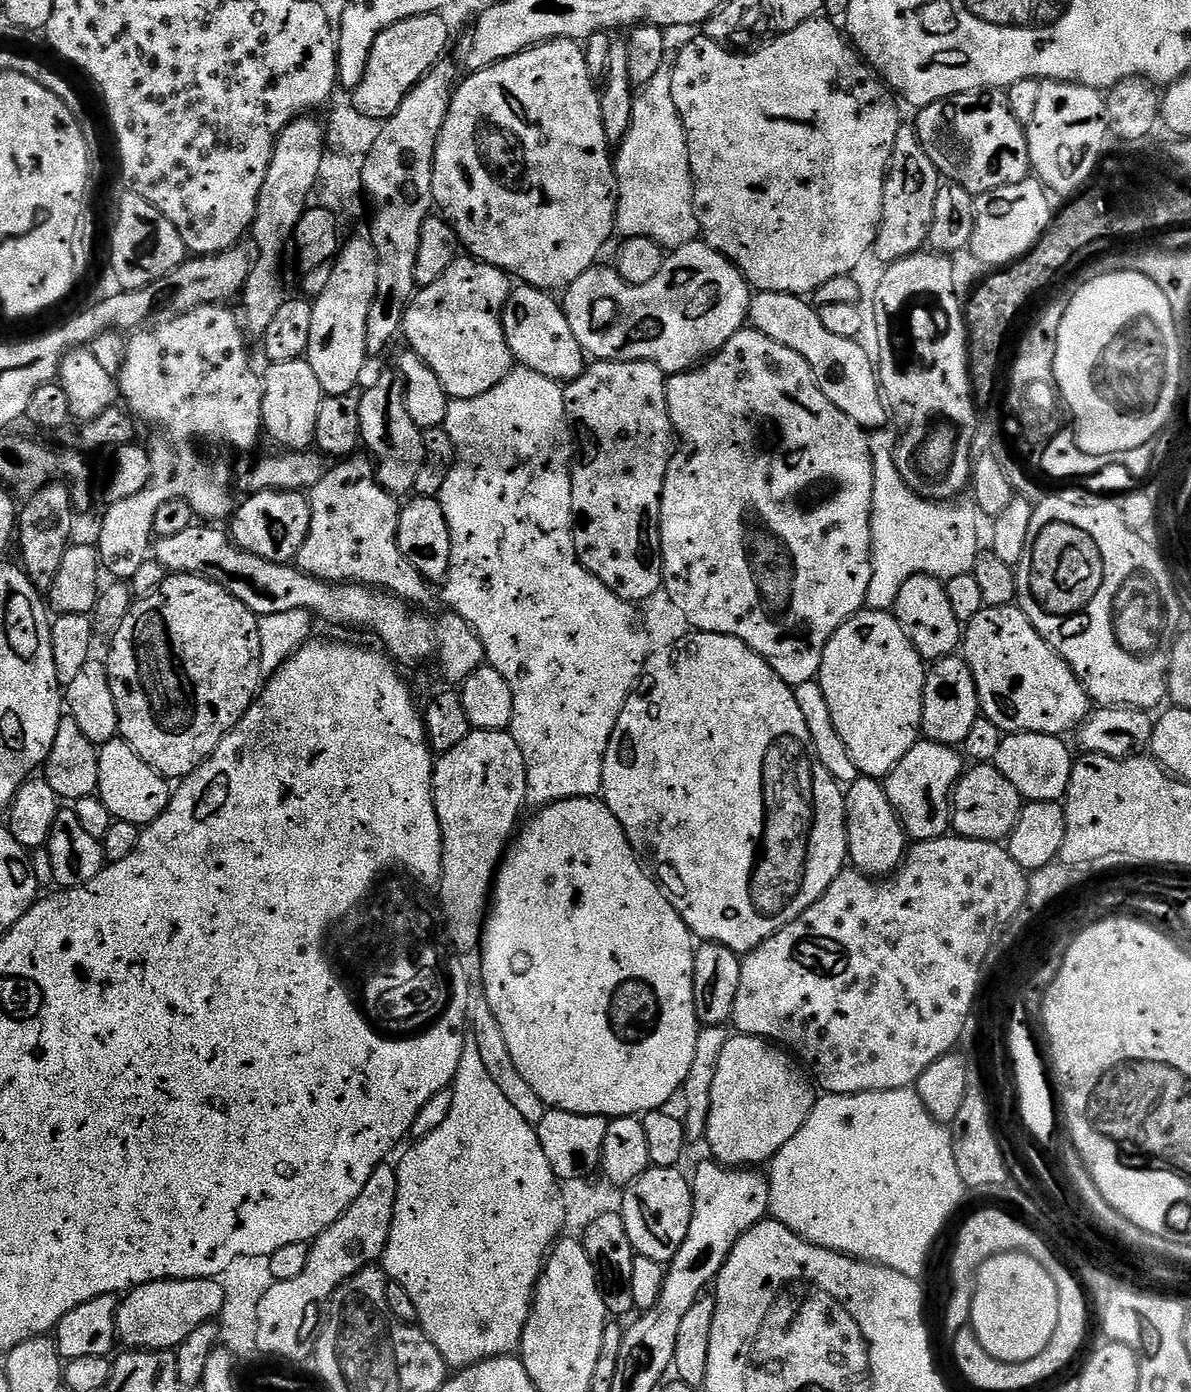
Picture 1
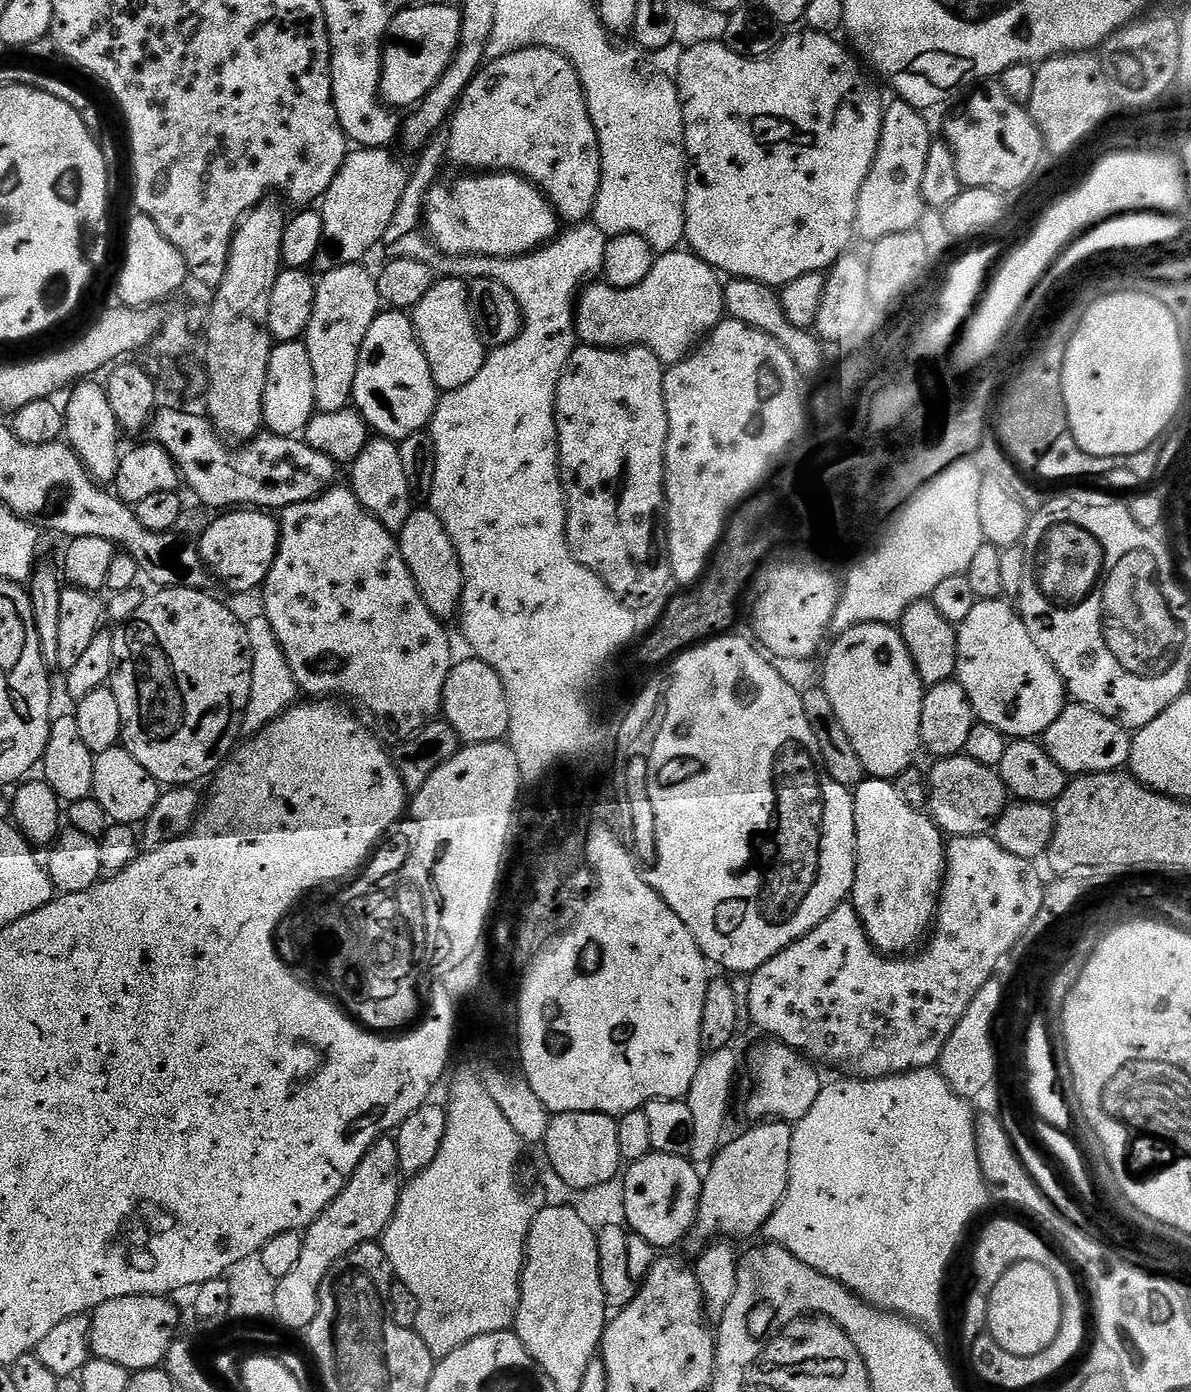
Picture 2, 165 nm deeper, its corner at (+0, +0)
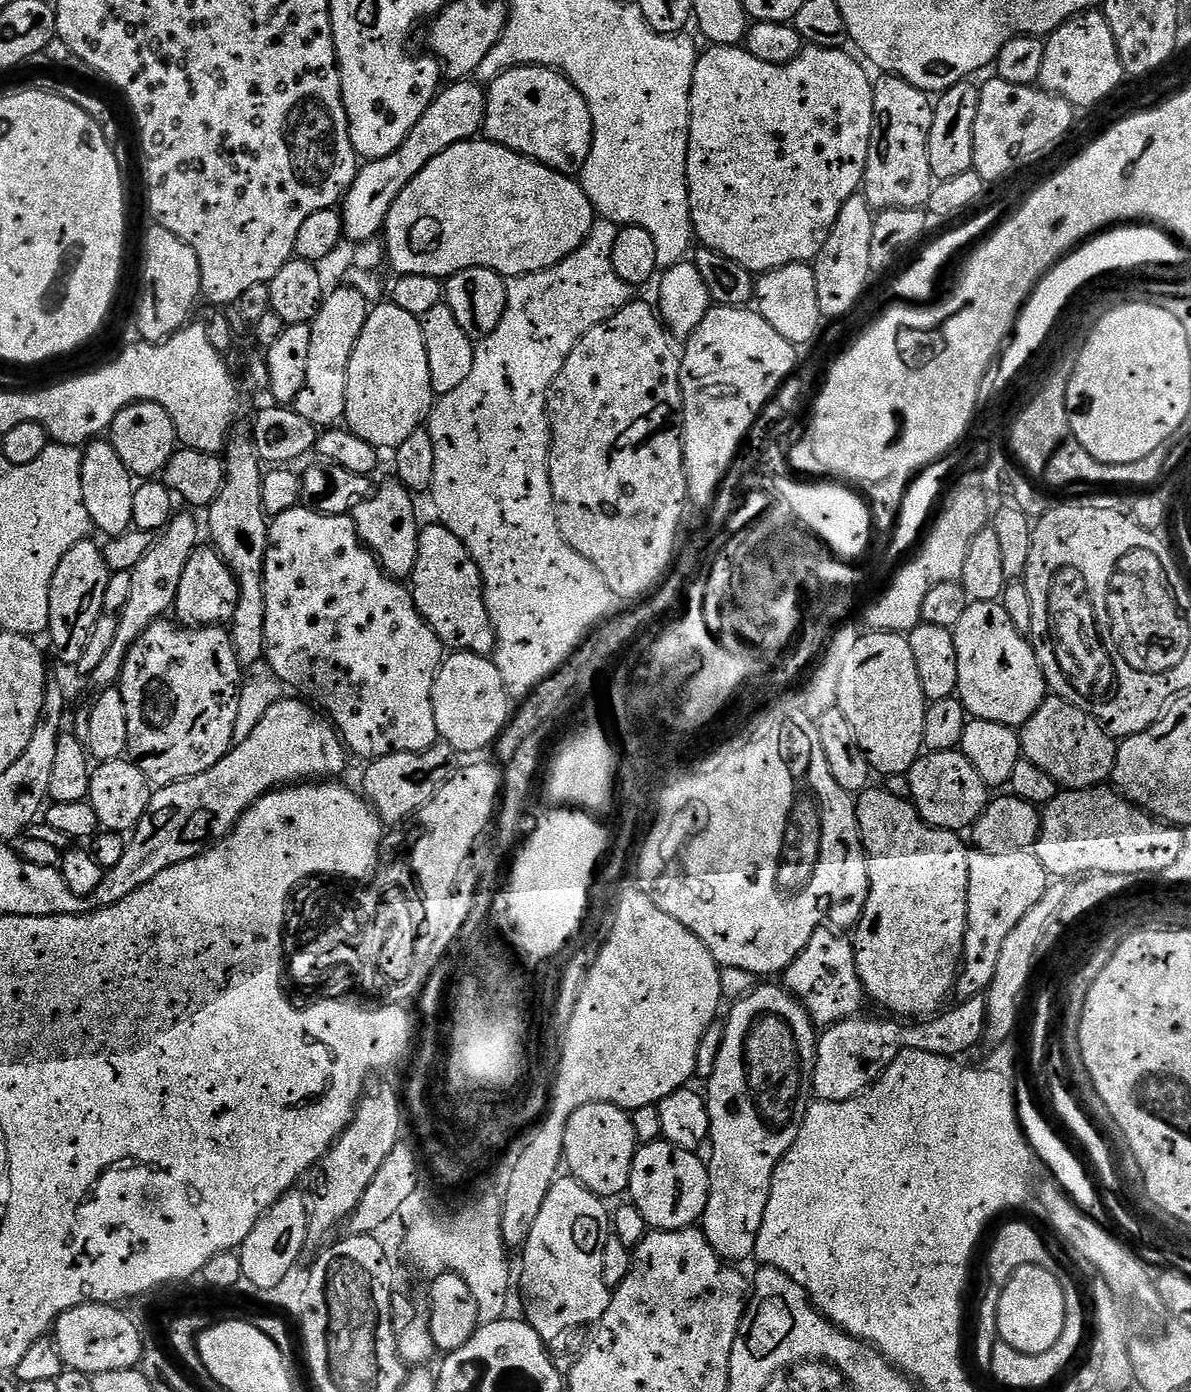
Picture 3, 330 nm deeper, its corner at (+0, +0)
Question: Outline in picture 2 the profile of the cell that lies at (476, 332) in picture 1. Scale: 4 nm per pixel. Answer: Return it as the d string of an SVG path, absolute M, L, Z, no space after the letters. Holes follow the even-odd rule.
M441 279L430 290L430 294L426 294L426 298L422 298L422 302L418 302L418 306L411 309L410 315L412 324L416 327L416 337L419 338L421 346L424 348L426 358L430 362L432 377L441 393L458 390L458 386L466 386L466 382L470 382L470 378L474 378L474 374L478 374L478 370L482 370L486 345L476 330L476 322L472 318L470 307L470 288L463 279Z

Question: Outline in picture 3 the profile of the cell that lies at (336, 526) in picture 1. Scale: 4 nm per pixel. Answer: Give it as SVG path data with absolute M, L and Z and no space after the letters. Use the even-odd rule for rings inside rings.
M297 506L286 510L285 513L271 517L268 526L266 558L264 559L264 593L266 594L264 660L272 667L271 675L281 685L289 684L296 691L293 693L307 698L317 709L326 713L327 719L334 725L347 751L353 757L354 755L361 756L364 762L377 760L386 754L421 752L438 742L432 691L436 675L440 672L440 665L446 659L446 649L414 606L411 591L405 585L403 588L400 584L403 583L399 579L389 576L376 561L372 551L360 541L360 535L354 526L351 515L331 516L315 512L314 509L307 506Z

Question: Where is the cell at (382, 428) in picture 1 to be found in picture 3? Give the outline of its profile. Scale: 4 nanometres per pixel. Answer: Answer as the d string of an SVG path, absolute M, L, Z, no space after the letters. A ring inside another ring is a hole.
M389 478L384 485L377 487L371 496L366 497L350 513L360 541L372 551L381 568L393 578L411 577L414 562L418 562L418 538L421 521L416 521L416 504L413 493L395 478Z

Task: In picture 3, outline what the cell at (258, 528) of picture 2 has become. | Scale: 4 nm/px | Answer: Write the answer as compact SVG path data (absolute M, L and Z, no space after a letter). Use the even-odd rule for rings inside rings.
M211 546L197 547L190 554L190 562L186 562L186 570L182 570L182 582L178 582L175 619L186 628L227 625L234 618L239 593L236 577L228 569L228 563L221 558L220 553Z

